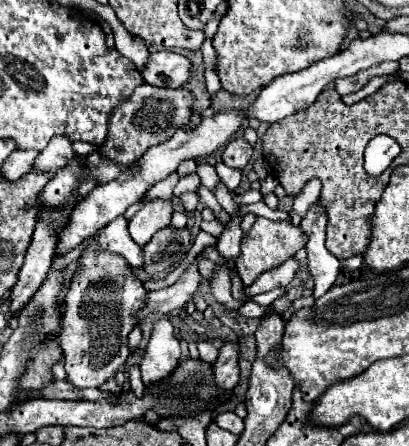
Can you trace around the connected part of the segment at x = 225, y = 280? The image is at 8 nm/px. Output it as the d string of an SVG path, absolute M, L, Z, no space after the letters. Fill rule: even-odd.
M216 266L216 274L210 282L210 288L212 288L212 294L214 298L224 304L226 308L230 310L238 310L242 306L242 302L234 300L232 294L230 294L230 270L224 268L224 266Z

